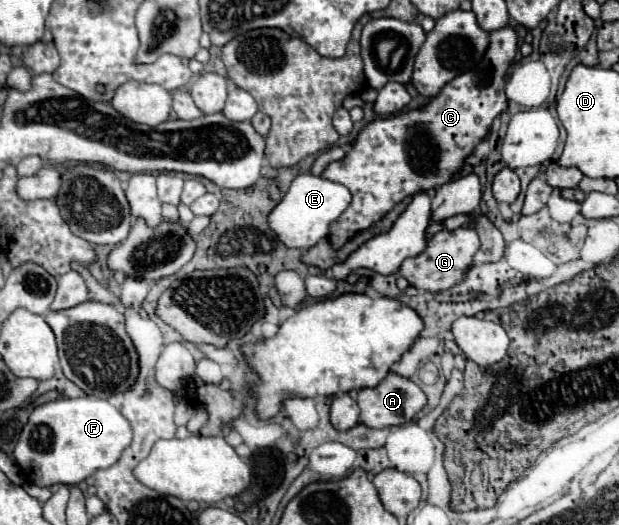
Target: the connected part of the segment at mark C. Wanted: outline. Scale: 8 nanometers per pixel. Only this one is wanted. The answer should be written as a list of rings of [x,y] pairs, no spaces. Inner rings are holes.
[[[511,27],[491,31],[485,65],[457,75],[437,97],[419,109],[371,121],[359,131],[351,151],[341,161],[327,165],[321,175],[329,181],[343,183],[353,195],[353,203],[329,227],[333,249],[343,247],[355,233],[377,223],[405,197],[453,181],[453,175],[463,169],[485,125],[491,125],[493,119],[507,109],[505,77],[515,53],[517,35]]]

